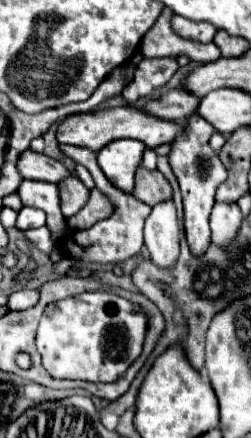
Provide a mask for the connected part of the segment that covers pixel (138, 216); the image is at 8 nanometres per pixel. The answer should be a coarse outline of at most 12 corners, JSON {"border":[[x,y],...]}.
{"border":[[59,145],[115,205],[109,219],[59,243],[79,263],[121,263],[143,247],[151,213],[113,187],[97,153]]}

